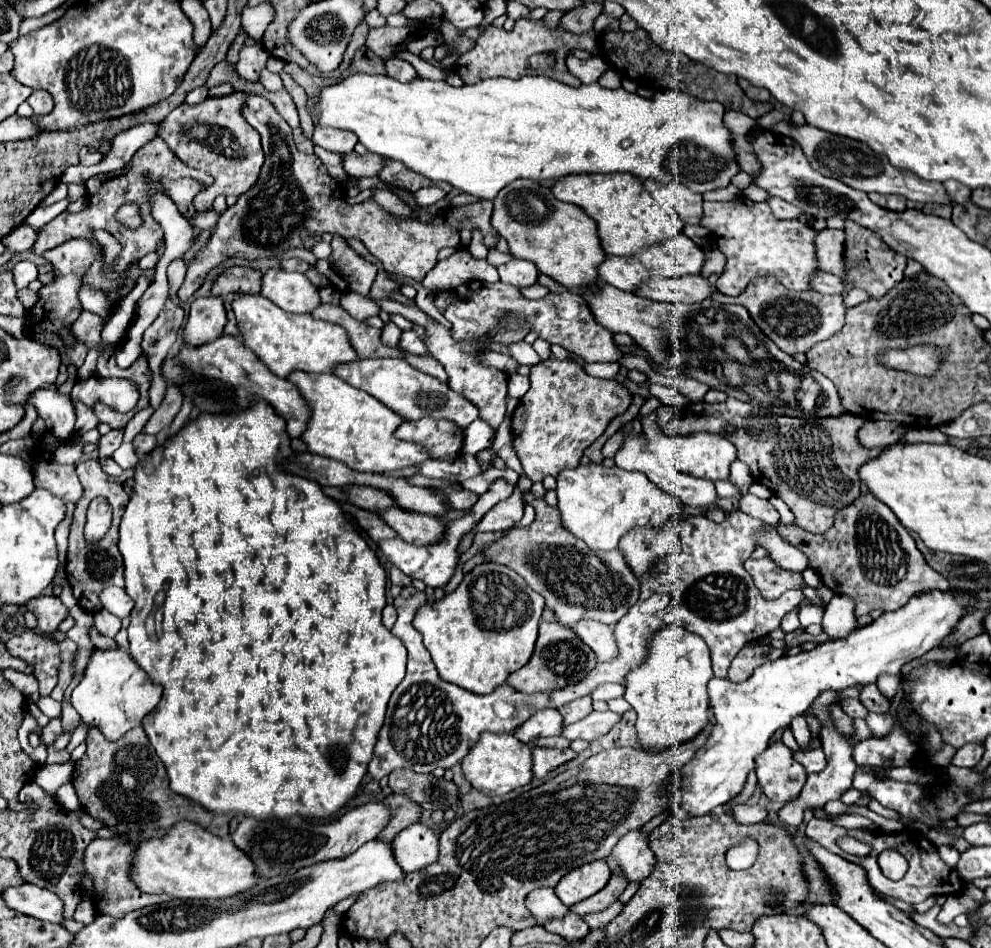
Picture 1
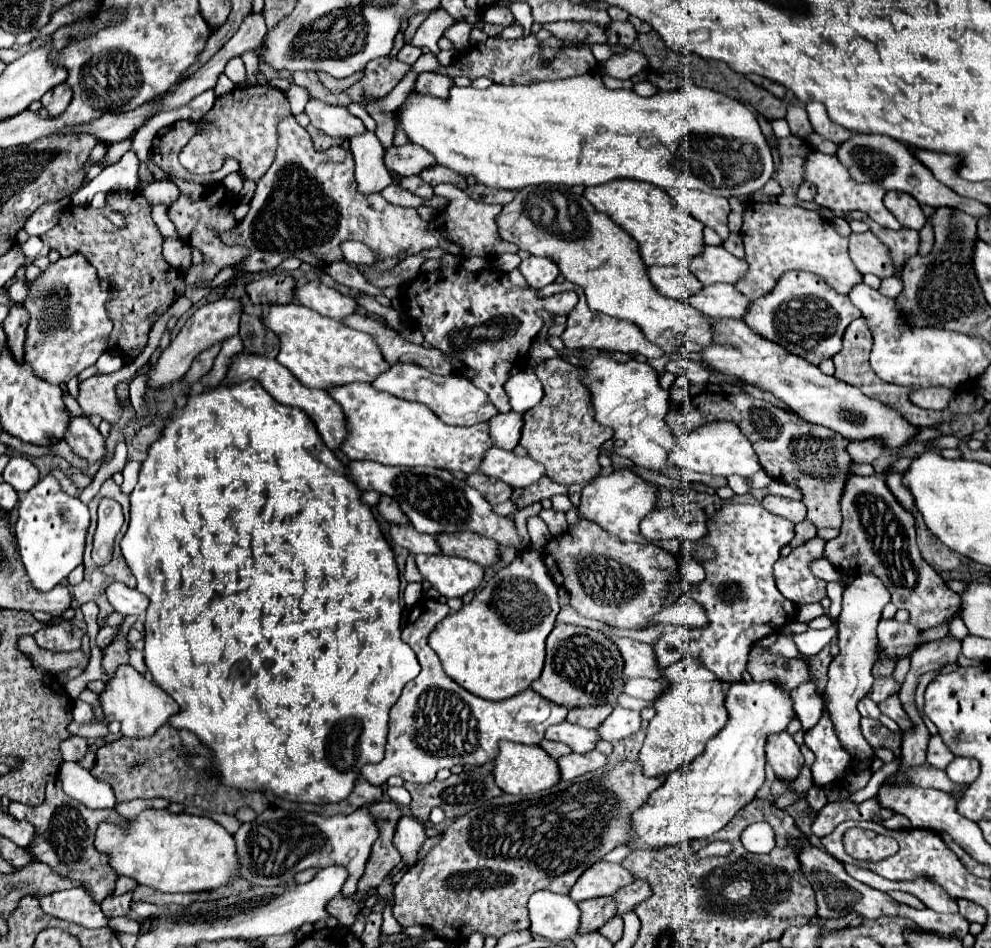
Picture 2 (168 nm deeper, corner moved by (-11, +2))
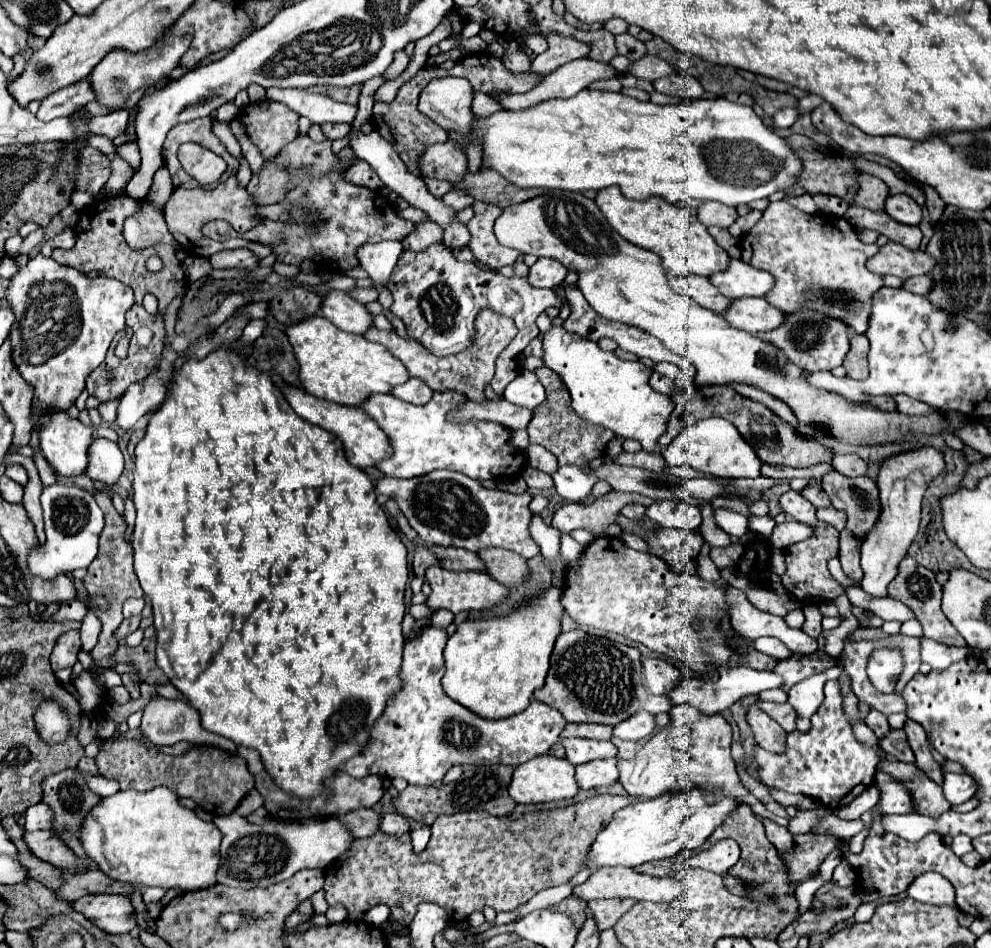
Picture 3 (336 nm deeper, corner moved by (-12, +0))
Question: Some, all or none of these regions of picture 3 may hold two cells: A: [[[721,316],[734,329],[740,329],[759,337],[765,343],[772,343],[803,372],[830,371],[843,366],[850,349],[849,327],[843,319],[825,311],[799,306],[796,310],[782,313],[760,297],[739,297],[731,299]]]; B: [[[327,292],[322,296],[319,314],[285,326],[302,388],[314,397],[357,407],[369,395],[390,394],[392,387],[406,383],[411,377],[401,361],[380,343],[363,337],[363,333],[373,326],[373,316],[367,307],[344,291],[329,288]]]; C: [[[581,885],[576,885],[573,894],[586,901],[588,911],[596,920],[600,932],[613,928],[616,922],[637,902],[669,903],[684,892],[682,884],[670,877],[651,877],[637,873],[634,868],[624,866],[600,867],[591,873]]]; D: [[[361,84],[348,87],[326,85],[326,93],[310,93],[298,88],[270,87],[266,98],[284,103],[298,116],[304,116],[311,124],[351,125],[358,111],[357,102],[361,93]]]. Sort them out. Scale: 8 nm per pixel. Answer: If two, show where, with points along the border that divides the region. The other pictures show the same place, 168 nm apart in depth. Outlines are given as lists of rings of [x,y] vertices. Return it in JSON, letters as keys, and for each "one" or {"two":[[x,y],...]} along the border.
{"A":{"two":[[784,314],[781,323],[770,330],[759,331],[754,334]]},"B":{"two":[[318,314],[327,318],[344,331],[362,335]]},"C":{"two":[[637,901],[631,897],[613,897],[610,899],[594,899],[586,903]]},"D":{"two":[[325,93],[328,97],[335,100],[356,105]]}}

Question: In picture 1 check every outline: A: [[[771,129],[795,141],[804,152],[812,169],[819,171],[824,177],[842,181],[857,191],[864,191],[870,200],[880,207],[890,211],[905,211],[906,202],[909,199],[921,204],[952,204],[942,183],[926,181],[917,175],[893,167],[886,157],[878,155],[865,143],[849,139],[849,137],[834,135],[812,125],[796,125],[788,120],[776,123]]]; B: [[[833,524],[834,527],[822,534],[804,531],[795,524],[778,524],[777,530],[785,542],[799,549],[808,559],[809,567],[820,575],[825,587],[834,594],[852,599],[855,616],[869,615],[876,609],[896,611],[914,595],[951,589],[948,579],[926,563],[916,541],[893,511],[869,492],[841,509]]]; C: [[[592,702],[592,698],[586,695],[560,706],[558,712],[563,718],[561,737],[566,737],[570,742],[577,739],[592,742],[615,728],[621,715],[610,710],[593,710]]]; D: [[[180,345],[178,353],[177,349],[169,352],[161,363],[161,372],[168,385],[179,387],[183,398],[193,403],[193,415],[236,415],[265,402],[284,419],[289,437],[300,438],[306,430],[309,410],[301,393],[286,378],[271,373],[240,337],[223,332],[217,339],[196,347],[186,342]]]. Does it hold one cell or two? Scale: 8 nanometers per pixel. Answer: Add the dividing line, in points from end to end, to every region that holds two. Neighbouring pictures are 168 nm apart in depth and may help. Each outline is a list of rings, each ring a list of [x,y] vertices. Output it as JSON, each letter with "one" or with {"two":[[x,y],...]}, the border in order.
{"A":{"two":[[868,194],[872,191],[884,194],[894,193],[900,194],[906,200]]},"B":"one","C":{"two":[[593,710],[578,720],[563,724]]},"D":"one"}

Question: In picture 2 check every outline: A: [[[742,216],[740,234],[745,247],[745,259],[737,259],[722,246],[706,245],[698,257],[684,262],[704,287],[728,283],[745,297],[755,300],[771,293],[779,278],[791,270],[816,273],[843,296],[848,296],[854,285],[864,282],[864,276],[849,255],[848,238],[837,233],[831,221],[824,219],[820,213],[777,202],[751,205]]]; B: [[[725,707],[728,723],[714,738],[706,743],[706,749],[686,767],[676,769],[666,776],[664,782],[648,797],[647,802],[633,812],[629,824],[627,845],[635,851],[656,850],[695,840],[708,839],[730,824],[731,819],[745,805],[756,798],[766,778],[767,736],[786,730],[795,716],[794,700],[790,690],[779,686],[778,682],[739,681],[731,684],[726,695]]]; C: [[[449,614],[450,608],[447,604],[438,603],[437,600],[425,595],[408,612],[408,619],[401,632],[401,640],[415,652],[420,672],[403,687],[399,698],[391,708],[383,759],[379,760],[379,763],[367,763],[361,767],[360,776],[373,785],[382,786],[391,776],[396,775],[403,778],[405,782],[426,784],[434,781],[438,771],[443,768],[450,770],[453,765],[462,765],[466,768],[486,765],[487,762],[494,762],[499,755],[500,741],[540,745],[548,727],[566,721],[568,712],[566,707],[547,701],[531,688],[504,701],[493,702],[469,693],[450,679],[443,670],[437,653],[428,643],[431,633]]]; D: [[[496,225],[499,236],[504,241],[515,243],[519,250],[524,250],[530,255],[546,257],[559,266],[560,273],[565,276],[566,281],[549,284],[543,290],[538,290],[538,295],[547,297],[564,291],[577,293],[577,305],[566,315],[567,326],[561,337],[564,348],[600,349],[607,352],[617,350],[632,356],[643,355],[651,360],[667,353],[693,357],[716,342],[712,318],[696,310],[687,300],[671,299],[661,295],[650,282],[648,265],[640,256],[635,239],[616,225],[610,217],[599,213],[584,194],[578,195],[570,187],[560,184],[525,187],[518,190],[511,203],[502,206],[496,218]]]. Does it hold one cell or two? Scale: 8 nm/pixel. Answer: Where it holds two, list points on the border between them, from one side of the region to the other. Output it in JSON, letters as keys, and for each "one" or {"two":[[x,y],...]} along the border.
{"A":{"two":[[744,259],[747,265],[746,273],[733,285]]},"B":"one","C":"one","D":{"two":[[566,280],[582,289],[590,308],[633,322],[651,342],[666,353]]}}

